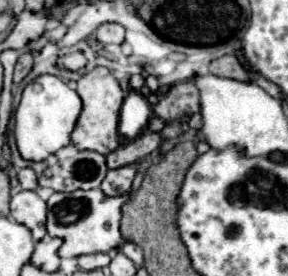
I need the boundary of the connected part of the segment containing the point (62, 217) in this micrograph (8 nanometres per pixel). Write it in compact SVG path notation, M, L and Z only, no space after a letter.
M88 189L88 191L74 191L74 193L52 193L48 199L48 221L46 229L48 235L64 239L60 247L60 257L80 257L92 253L112 253L122 247L124 237L120 233L120 219L122 207L128 201L126 195L108 197L102 189Z

